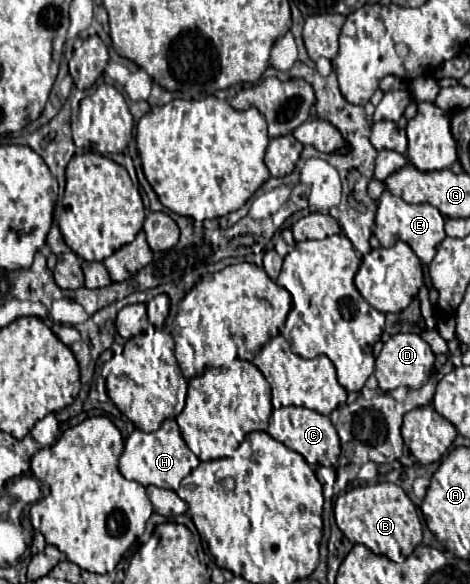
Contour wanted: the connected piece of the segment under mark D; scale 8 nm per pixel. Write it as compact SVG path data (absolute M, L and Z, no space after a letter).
M396 334L388 342L384 342L380 356L376 358L376 378L382 392L392 392L398 386L406 388L422 388L428 382L428 374L434 366L434 352L428 342L418 334Z

